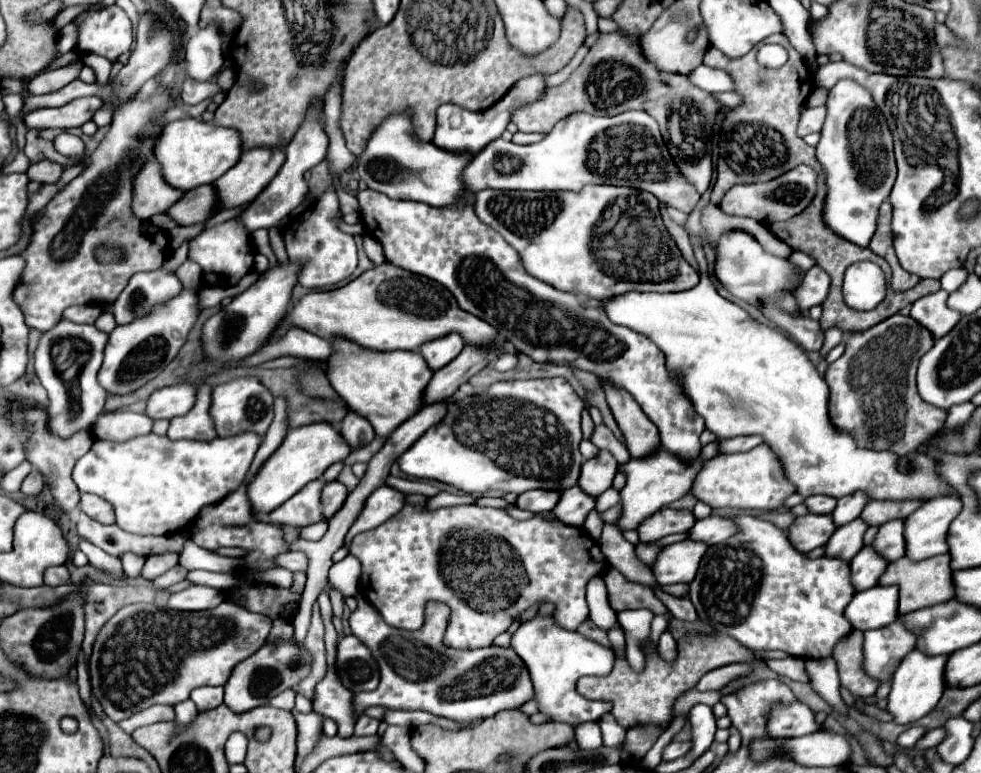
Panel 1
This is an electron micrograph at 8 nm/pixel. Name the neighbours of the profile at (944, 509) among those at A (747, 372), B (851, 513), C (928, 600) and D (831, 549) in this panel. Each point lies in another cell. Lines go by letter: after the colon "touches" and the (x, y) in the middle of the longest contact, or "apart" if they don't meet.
A: touches (939, 496)
B: apart
C: touches (924, 558)
D: apart

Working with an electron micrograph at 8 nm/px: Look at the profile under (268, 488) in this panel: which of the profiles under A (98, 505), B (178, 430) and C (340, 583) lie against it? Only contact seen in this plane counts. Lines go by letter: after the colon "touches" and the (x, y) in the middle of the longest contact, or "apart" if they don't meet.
A: apart
B: apart
C: apart

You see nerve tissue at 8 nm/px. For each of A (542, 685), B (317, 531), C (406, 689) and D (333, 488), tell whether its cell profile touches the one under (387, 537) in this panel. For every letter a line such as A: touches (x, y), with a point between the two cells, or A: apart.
A: touches (559, 626)
B: apart
C: touches (384, 619)
D: apart

